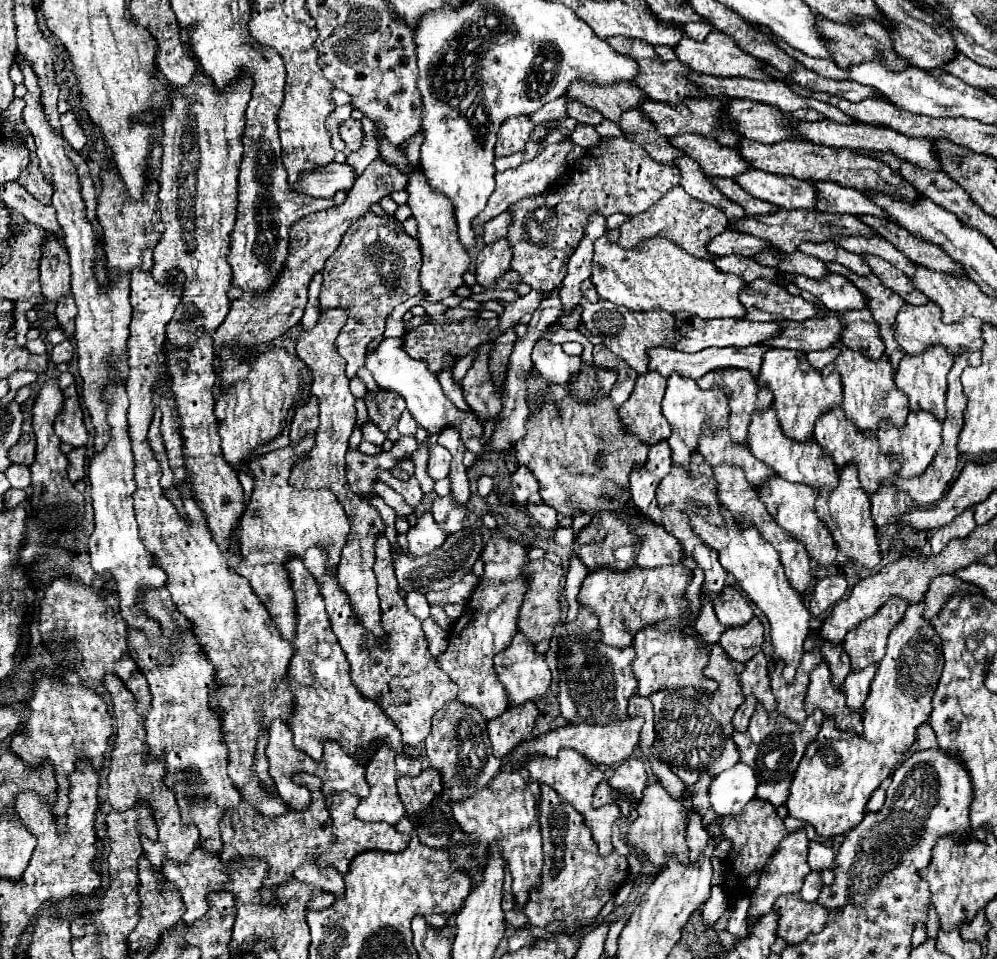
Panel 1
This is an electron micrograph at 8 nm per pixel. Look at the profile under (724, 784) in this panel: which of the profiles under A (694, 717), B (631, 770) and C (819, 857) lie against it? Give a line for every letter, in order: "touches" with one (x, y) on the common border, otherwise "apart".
A: touches (727, 768)
B: apart
C: apart

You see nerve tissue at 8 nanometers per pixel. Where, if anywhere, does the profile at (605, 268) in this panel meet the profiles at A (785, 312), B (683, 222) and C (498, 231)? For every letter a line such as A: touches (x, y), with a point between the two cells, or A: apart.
A: touches (740, 302)
B: touches (669, 240)
C: apart

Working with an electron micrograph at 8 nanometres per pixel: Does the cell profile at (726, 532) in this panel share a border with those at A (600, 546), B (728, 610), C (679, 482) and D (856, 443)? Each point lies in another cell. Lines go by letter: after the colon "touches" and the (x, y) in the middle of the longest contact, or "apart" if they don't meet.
A: apart
B: touches (743, 593)
C: touches (708, 511)
D: apart

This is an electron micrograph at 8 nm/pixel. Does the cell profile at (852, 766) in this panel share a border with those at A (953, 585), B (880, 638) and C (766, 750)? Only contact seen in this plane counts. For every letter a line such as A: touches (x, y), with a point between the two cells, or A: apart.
A: touches (923, 611)
B: touches (889, 633)
C: touches (801, 759)

